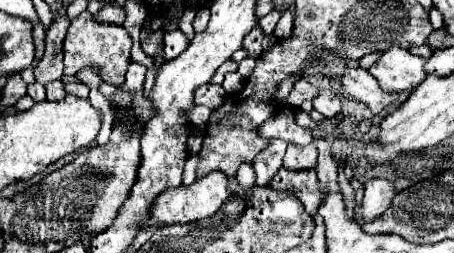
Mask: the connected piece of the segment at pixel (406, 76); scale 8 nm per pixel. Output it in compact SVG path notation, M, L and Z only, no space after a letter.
M392 47L382 53L382 57L368 69L372 77L380 83L380 89L386 93L402 93L414 89L426 79L424 71L426 59L412 55L408 49Z

